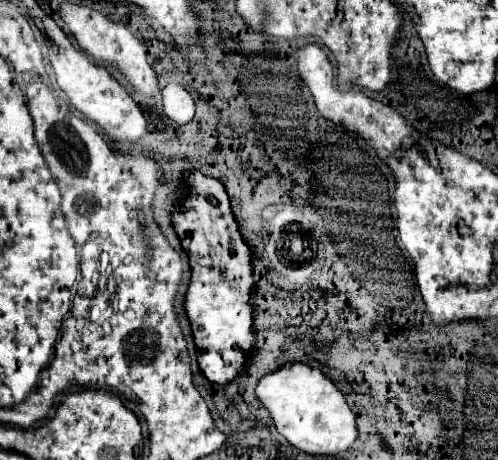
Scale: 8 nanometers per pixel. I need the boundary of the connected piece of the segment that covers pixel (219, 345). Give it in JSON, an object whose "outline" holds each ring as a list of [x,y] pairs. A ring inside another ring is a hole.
{"outline":[[[200,171],[184,173],[184,177],[192,195],[176,209],[172,223],[192,265],[186,315],[192,325],[202,373],[210,383],[228,385],[246,369],[246,357],[250,349],[256,347],[252,305],[256,285],[252,277],[252,251],[238,231],[224,185]]]}

